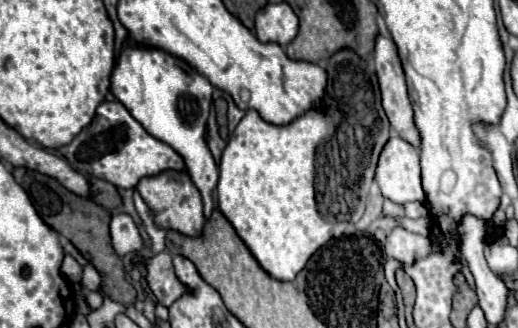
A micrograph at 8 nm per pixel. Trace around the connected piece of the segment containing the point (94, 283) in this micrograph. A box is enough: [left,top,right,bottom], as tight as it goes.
[82,265,102,291]

